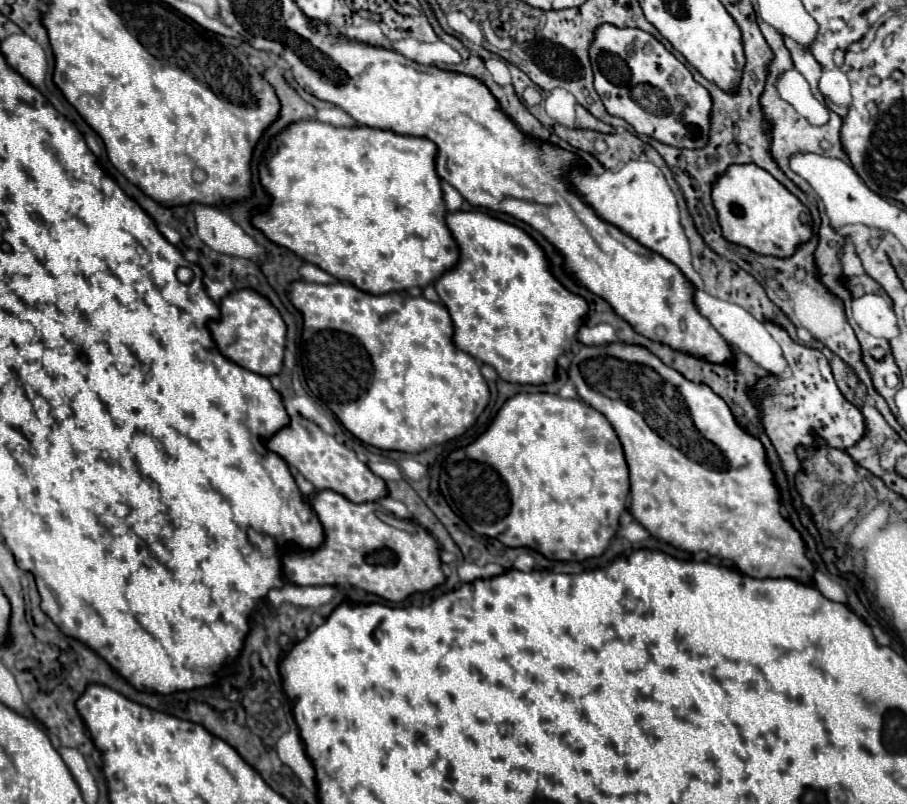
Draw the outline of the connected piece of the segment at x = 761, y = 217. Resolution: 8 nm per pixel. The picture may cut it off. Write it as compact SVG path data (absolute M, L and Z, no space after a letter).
M730 165L718 175L712 183L712 203L718 213L722 237L760 255L790 257L796 245L808 241L812 235L812 229L804 227L800 221L804 205L768 171L756 165Z

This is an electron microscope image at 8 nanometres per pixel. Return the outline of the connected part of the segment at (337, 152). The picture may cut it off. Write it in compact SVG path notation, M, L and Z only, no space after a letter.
M308 119L308 121L296 121L288 127L284 127L276 137L272 137L272 141L278 145L278 149L272 155L272 159L266 163L264 175L260 175L260 185L270 195L272 203L266 211L254 211L254 215L252 215L252 225L256 229L260 229L272 243L294 251L298 257L302 257L308 263L318 265L320 269L324 269L338 281L350 283L370 295L382 295L382 293L390 293L390 291L406 291L412 287L424 287L430 281L434 283L444 271L448 271L456 265L460 251L458 251L456 241L452 239L450 229L446 227L446 219L444 219L446 207L444 207L444 199L442 199L440 177L436 175L436 169L434 169L436 145L430 139L398 135L388 129L374 129L374 127L360 127L360 125L334 127L328 123L320 123L316 119Z

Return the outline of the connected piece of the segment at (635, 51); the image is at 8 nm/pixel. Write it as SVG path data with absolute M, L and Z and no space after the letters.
M604 23L594 33L588 57L594 71L596 93L610 115L630 123L636 133L644 133L672 147L696 149L706 143L712 99L708 91L694 81L688 67L666 51L656 37L642 29Z

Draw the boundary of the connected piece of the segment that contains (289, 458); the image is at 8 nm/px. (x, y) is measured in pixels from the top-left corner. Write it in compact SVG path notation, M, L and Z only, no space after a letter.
M292 415L290 421L276 431L272 437L262 441L270 451L280 455L288 467L302 473L316 489L332 489L344 497L348 497L354 503L364 501L378 501L384 497L384 481L376 477L366 463L358 461L356 453L348 449L346 445L338 443L332 435L324 433L316 423L304 419L302 415Z

